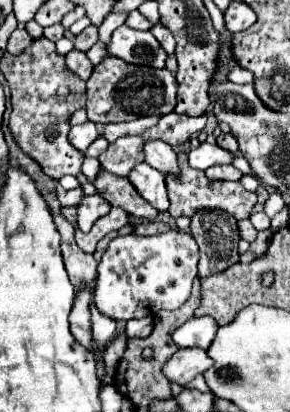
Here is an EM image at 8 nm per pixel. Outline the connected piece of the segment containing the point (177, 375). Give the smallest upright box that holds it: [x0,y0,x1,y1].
[162,349,212,385]

